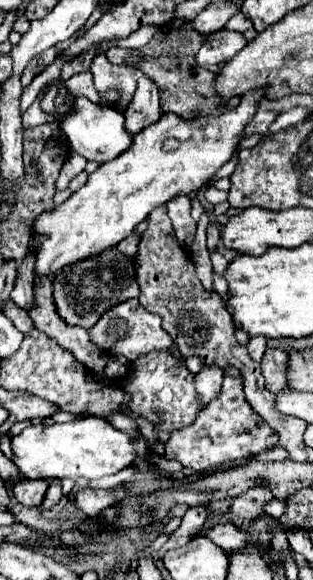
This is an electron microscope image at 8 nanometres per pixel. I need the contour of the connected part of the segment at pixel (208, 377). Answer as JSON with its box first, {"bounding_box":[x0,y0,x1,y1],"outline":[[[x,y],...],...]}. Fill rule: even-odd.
{"bounding_box":[194,366,224,404],"outline":[[[204,366],[196,374],[194,384],[196,384],[196,392],[198,392],[198,398],[202,400],[202,404],[208,404],[210,400],[214,400],[214,396],[218,396],[220,386],[222,386],[222,376],[224,376],[224,370],[210,368],[210,366]]]}

